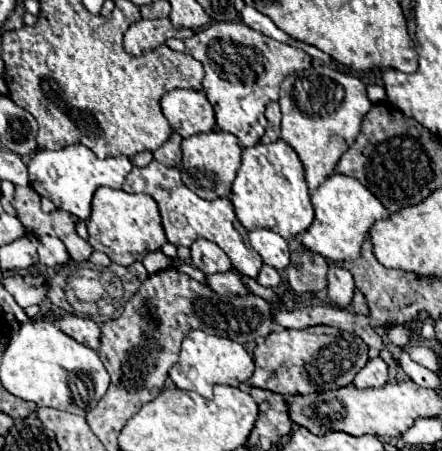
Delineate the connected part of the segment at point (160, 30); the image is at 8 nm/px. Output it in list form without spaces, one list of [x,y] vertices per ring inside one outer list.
[[[168,18],[160,20],[138,20],[124,34],[124,50],[132,56],[140,56],[148,50],[158,48],[168,38],[188,38],[192,30],[174,30]]]

